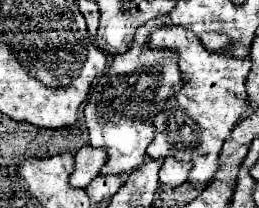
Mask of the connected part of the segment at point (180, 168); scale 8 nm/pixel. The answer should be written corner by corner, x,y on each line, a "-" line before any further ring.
165,158
161,172
159,172
159,182
165,186
181,186
183,182
187,182
187,174
191,170
193,164
189,162
177,162
175,158

